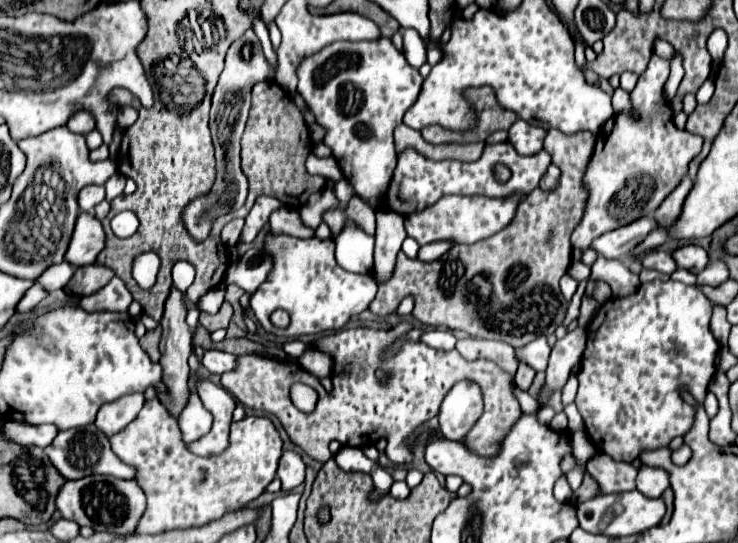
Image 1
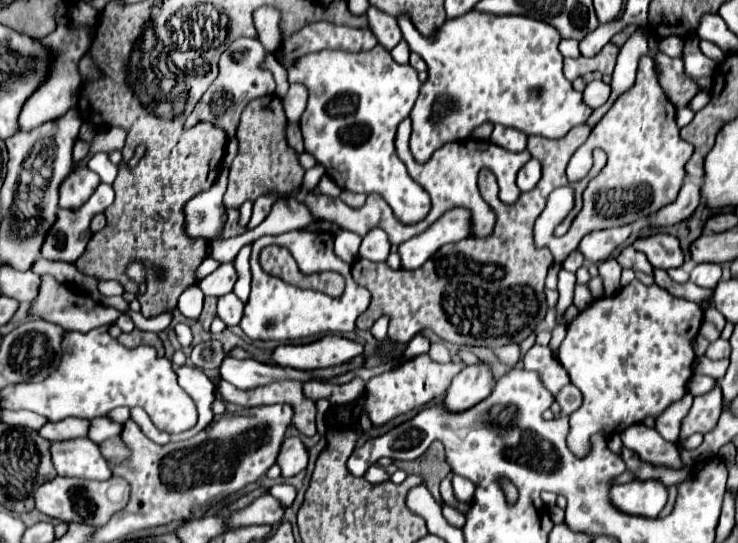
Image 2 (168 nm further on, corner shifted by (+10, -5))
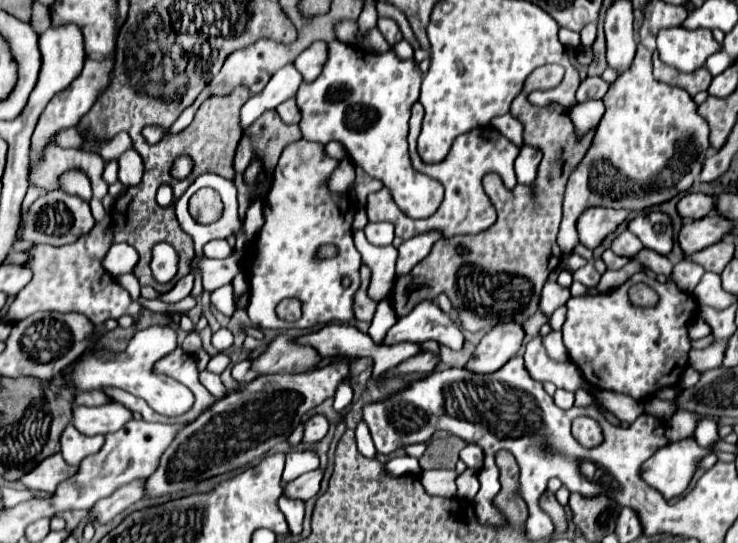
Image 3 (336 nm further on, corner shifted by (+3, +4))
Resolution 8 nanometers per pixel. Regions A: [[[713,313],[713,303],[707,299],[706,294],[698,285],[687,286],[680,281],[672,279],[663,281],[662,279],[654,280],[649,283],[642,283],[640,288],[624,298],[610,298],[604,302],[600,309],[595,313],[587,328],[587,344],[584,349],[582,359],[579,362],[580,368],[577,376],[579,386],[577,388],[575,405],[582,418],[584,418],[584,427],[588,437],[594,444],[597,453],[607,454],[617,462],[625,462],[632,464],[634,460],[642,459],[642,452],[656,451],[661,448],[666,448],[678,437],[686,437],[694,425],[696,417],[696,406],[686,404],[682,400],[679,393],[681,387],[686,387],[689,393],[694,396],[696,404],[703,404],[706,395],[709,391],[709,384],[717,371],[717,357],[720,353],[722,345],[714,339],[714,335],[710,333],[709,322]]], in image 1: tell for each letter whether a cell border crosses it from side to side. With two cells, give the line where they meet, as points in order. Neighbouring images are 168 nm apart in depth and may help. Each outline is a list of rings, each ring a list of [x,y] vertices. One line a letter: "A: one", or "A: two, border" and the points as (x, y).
A: one

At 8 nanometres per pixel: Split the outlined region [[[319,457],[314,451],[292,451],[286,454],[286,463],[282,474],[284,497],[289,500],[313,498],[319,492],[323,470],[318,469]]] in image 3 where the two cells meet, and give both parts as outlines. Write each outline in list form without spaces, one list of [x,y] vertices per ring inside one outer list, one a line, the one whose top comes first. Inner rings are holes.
[[[292,451],[286,454],[286,463],[282,474],[282,483],[287,484],[291,480],[311,472],[319,467],[319,457],[314,451]]]
[[[314,469],[287,482],[284,484],[284,497],[289,500],[302,500],[303,503],[313,498],[319,492],[323,472],[321,469]]]

